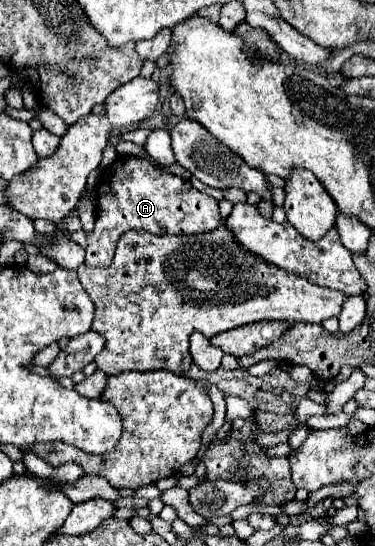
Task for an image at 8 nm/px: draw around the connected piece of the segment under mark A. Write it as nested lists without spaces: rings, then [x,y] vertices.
[[[120,155],[110,167],[102,171],[100,181],[96,185],[96,199],[98,199],[96,223],[94,223],[94,229],[86,233],[86,239],[88,239],[86,265],[94,265],[94,267],[108,267],[112,263],[116,243],[120,235],[128,229],[144,229],[154,235],[198,235],[198,233],[208,233],[222,225],[222,215],[218,211],[216,199],[200,193],[182,177],[160,171],[154,165],[150,165],[146,159],[132,157],[132,155]]]

